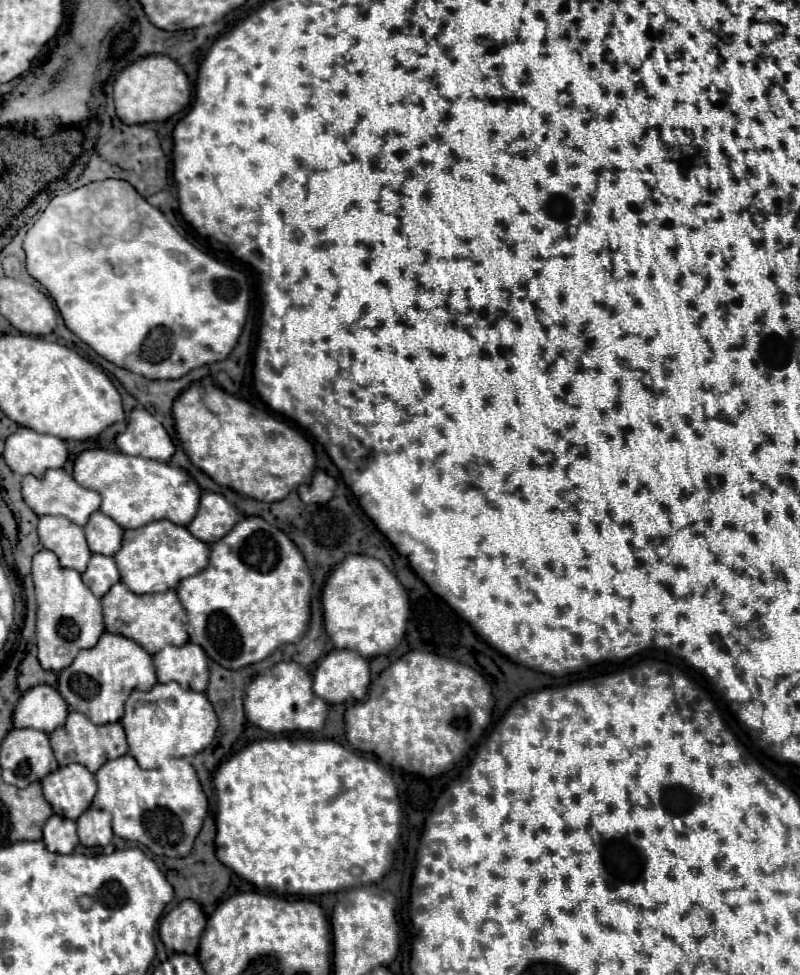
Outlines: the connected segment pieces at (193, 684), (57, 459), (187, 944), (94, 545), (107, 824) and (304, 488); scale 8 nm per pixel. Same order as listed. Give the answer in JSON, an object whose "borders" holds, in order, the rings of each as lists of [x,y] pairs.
{"borders":[[[[165,645],[157,655],[153,655],[153,663],[159,683],[177,681],[181,687],[199,693],[207,689],[209,661],[199,645]]],[[[21,427],[7,437],[3,457],[15,475],[35,475],[41,479],[47,469],[63,467],[67,461],[67,447],[59,437]]],[[[185,899],[171,913],[167,913],[159,925],[161,941],[175,953],[197,953],[199,937],[205,929],[207,917],[199,903]]],[[[95,511],[85,525],[85,537],[91,553],[115,555],[117,549],[121,549],[123,529],[111,517],[105,517],[101,511]]],[[[89,807],[77,819],[77,835],[85,847],[105,847],[115,835],[113,833],[113,815]]],[[[317,471],[311,479],[311,483],[305,483],[305,485],[299,485],[297,487],[297,493],[301,497],[303,503],[311,505],[311,503],[327,503],[331,497],[333,497],[333,491],[335,491],[335,479],[331,475],[327,475],[325,471]]]]}

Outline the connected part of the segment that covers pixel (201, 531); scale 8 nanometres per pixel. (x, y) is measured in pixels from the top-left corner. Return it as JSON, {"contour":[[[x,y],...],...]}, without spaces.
{"contour":[[[203,493],[201,505],[195,519],[187,525],[193,537],[203,543],[213,543],[225,537],[229,529],[239,521],[239,513],[235,507],[219,493]]]}

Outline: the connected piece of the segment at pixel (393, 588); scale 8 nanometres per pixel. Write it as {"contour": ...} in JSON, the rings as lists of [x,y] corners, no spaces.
{"contour":[[[349,555],[337,565],[323,589],[325,631],[337,649],[353,649],[363,657],[391,653],[405,635],[409,599],[397,577],[379,561],[367,555]]]}

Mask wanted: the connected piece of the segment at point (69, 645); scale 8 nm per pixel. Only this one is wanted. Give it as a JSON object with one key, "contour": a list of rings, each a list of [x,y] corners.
{"contour":[[[43,549],[33,557],[31,571],[37,595],[37,647],[39,663],[43,669],[59,673],[69,667],[81,649],[97,645],[105,631],[101,601],[83,585],[81,575],[73,569],[63,569],[55,553]]]}

